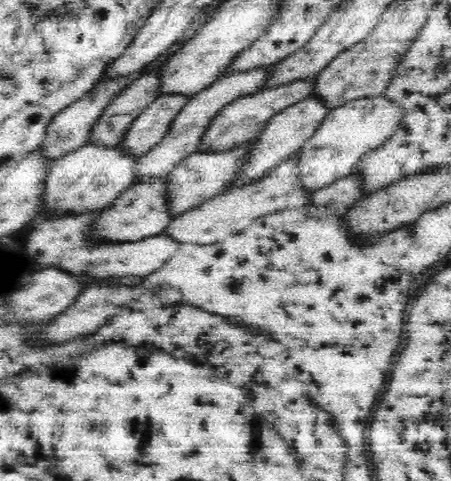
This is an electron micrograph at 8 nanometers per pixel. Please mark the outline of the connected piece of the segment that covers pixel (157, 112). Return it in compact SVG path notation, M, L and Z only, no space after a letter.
M182 94L159 95L130 124L118 146L134 158L148 153L168 133L169 126L188 103L189 97Z

